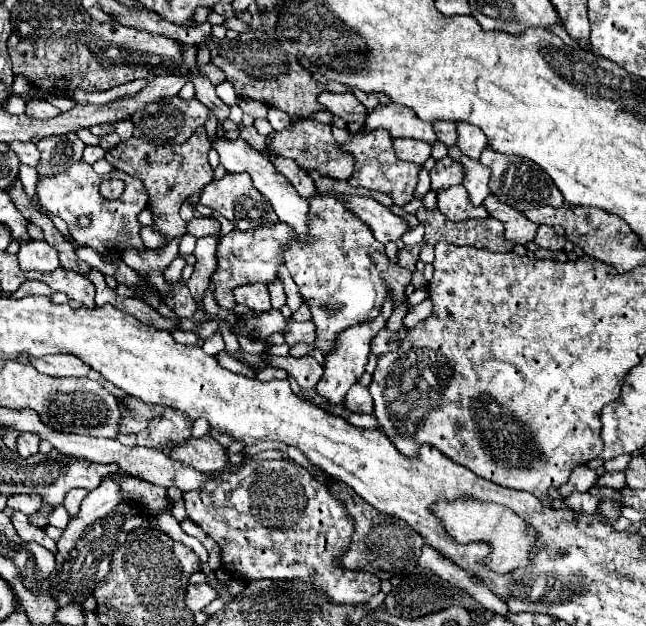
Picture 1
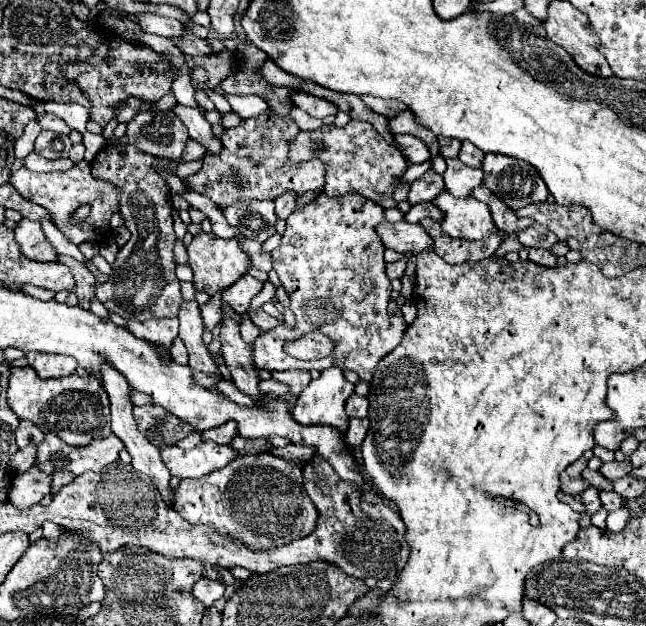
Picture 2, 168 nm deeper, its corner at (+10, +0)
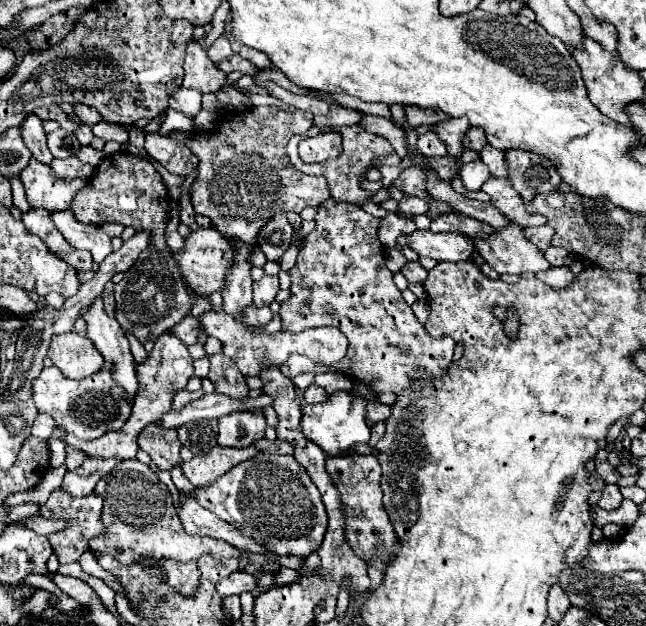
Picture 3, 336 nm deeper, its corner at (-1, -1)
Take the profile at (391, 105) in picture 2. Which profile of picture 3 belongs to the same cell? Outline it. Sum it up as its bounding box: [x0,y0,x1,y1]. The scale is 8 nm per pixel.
[404,106,448,126]

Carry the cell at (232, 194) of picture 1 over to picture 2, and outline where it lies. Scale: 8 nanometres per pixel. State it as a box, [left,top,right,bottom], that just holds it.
[223,201,275,243]

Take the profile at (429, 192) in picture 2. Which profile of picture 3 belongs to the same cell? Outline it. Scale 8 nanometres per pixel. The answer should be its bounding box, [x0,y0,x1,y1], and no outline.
[400,196,428,214]

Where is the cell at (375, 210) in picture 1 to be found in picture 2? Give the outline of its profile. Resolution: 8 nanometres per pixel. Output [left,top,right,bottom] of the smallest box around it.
[377,221,433,253]

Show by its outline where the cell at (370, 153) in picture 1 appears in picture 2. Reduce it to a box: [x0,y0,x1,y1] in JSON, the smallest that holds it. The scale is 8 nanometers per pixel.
[289,121,407,209]

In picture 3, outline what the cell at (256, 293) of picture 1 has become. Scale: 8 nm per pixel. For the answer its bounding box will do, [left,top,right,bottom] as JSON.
[254,276,278,308]

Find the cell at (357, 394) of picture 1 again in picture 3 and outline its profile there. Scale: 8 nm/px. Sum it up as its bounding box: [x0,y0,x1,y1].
[366,402,390,426]

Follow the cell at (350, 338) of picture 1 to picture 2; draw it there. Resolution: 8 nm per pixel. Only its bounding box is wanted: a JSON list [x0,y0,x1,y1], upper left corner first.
[291,367,355,435]

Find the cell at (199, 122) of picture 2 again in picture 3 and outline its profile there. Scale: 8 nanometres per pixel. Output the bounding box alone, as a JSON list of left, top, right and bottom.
[170,88,202,118]

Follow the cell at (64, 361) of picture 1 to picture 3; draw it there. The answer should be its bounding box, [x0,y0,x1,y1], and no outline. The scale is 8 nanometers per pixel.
[48,332,104,378]

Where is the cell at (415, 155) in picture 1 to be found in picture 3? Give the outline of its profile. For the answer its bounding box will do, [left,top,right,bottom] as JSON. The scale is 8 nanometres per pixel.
[418,132,446,158]

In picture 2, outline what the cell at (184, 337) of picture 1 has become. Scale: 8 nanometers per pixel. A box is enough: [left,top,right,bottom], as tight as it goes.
[171,339,187,365]

